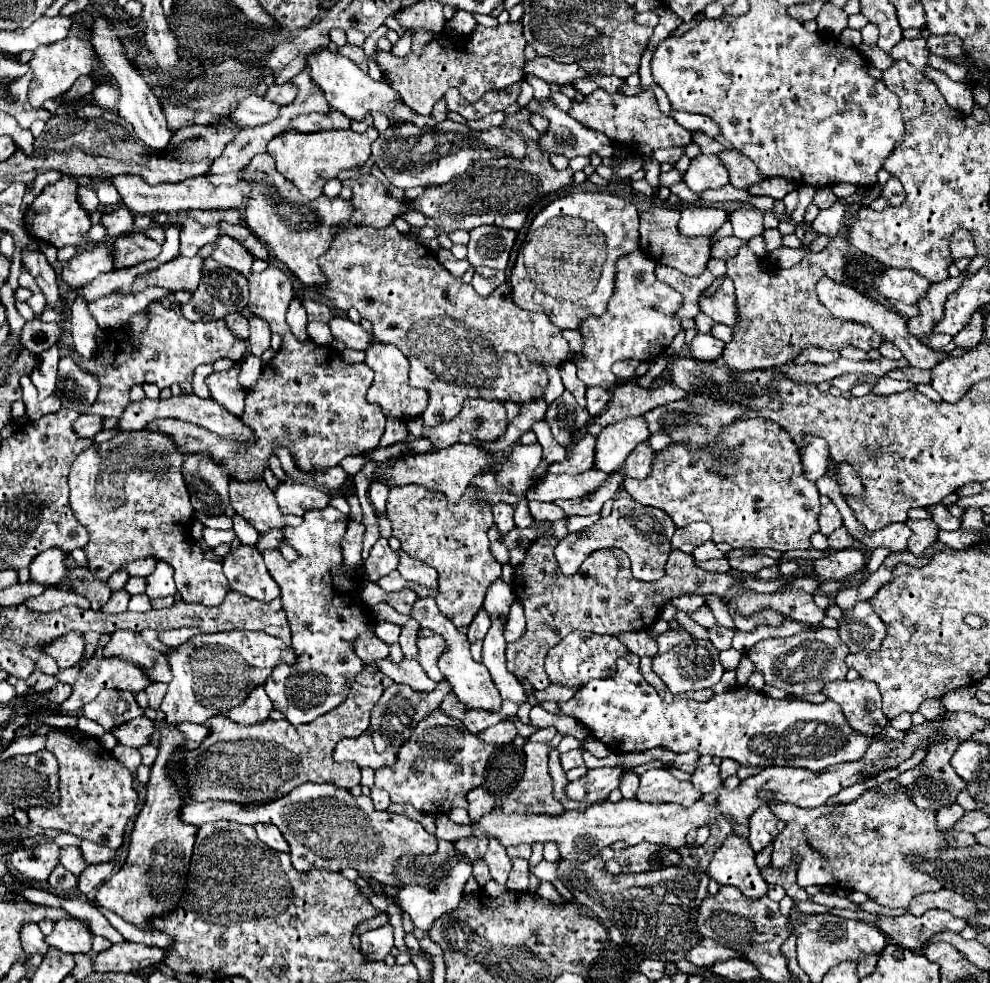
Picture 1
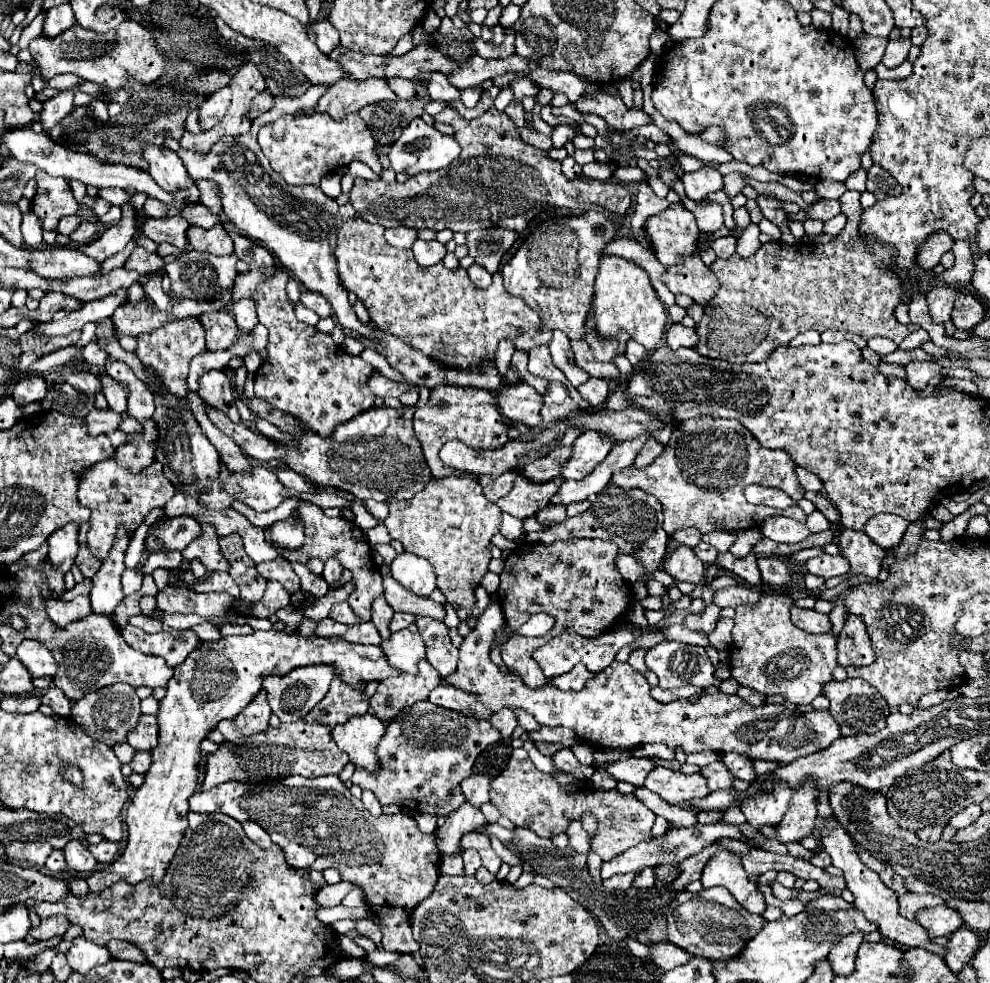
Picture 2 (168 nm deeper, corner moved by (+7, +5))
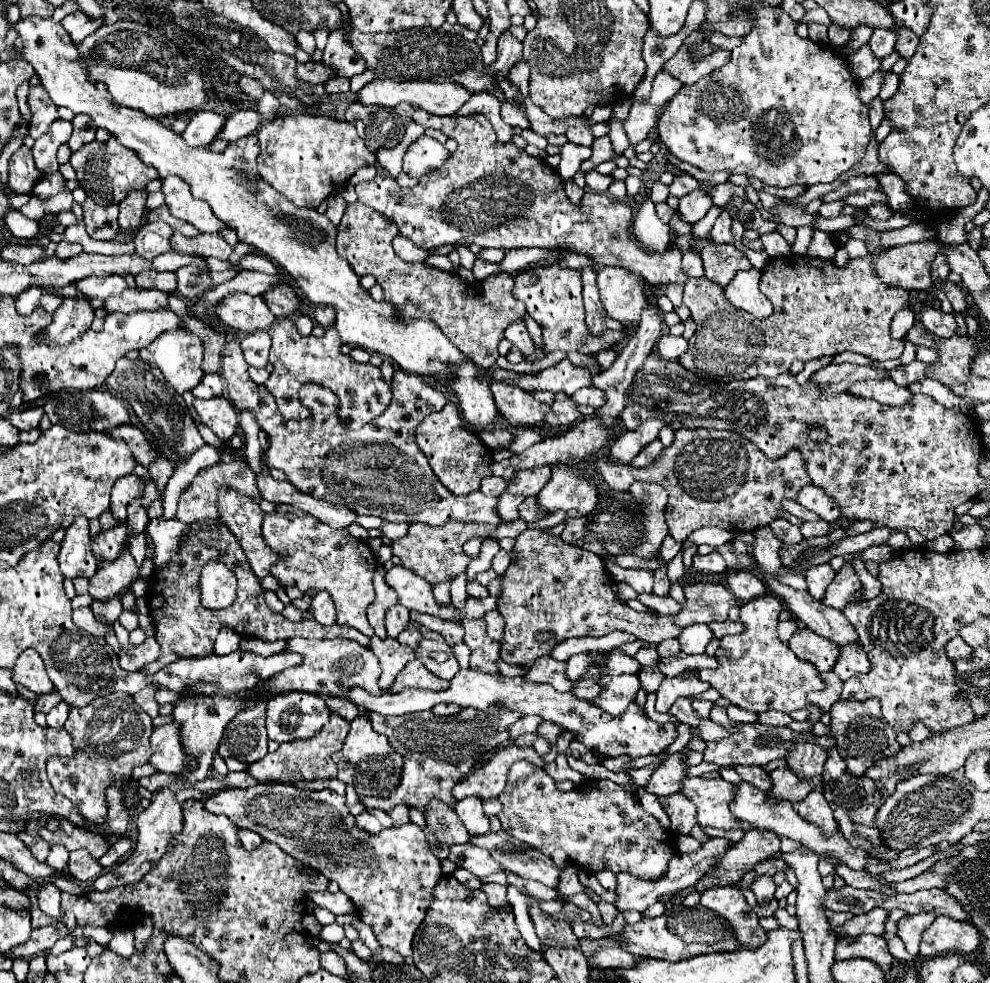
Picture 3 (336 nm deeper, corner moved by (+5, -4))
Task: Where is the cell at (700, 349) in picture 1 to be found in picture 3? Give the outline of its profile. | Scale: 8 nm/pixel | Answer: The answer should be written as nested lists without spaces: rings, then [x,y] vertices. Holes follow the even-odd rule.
[[[665,334],[657,342],[657,350],[665,360],[679,360],[679,356],[683,356],[687,352],[687,340],[683,336]]]

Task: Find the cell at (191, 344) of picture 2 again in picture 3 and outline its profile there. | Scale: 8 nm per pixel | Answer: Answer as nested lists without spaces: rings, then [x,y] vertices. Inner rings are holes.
[[[179,328],[179,330],[173,330],[173,332],[163,332],[147,348],[139,350],[139,358],[143,362],[159,368],[163,372],[165,380],[175,388],[177,394],[193,390],[201,382],[201,378],[203,378],[203,370],[201,370],[203,344],[201,344],[201,338],[195,336],[195,334],[191,334],[185,328]]]

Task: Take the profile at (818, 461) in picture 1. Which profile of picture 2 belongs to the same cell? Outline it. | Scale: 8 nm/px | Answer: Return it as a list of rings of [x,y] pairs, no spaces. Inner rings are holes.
[[[797,467],[797,477],[799,483],[805,487],[805,491],[821,491],[821,479],[817,479],[817,475],[809,473],[803,467]]]

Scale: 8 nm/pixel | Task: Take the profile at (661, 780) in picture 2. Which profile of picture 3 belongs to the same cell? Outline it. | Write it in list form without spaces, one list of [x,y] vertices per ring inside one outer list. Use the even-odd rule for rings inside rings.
[[[683,778],[679,794],[689,798],[697,806],[697,824],[713,828],[739,828],[739,820],[729,812],[729,800],[733,798],[733,784],[723,778]]]

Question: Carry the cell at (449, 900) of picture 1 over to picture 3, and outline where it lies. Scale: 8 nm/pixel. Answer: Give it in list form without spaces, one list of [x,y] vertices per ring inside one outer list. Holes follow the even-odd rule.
[[[463,798],[455,804],[455,812],[461,818],[461,822],[465,824],[469,834],[489,832],[489,818],[483,814],[481,804],[483,802],[477,798]]]

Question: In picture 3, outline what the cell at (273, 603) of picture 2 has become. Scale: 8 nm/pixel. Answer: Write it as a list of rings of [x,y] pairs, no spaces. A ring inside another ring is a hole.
[[[265,591],[264,599],[267,606],[269,606],[269,608],[271,608],[275,614],[281,614],[281,612],[285,610],[285,604],[283,604],[283,602],[277,598],[277,594],[275,594],[275,592]]]

